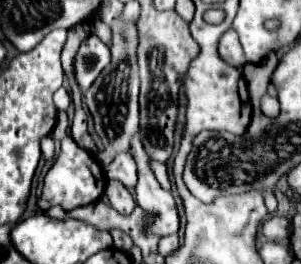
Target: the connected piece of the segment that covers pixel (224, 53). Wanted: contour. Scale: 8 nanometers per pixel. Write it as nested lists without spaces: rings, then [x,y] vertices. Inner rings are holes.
[[[229,29],[223,37],[221,37],[221,43],[219,43],[219,55],[223,61],[231,63],[233,67],[241,69],[247,61],[243,57],[243,49],[241,49],[241,43],[237,39],[237,33],[233,29]]]

